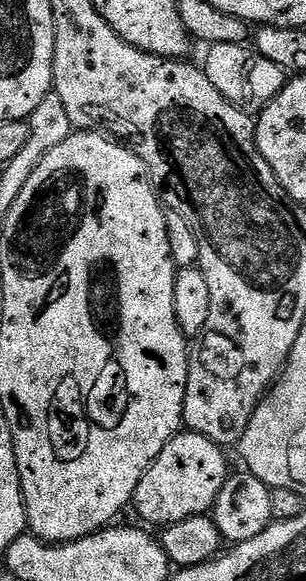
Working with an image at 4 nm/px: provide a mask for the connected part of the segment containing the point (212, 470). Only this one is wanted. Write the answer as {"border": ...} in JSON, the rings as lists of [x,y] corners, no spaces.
{"border":[[[182,430],[165,446],[163,453],[159,453],[143,481],[139,481],[139,489],[135,489],[131,507],[137,510],[140,522],[150,523],[145,524],[150,528],[164,529],[170,523],[212,512],[215,499],[231,474],[225,455],[226,452],[207,437]]]}

